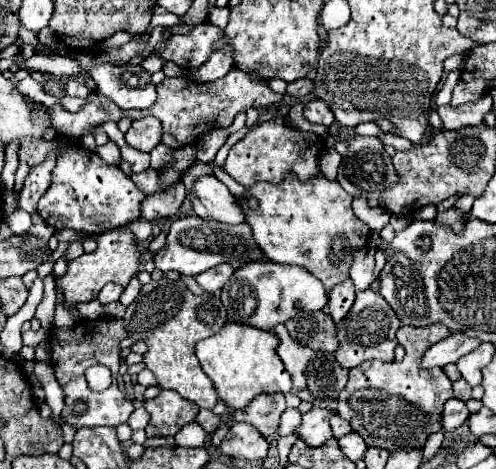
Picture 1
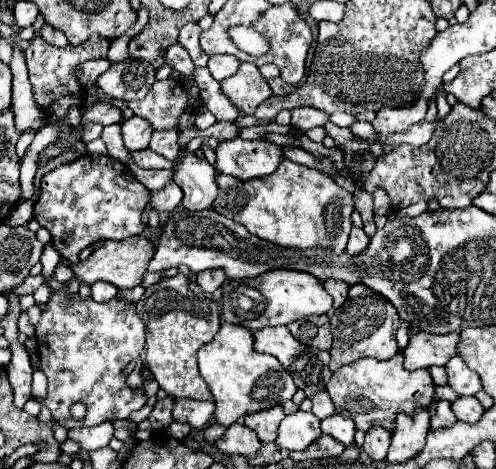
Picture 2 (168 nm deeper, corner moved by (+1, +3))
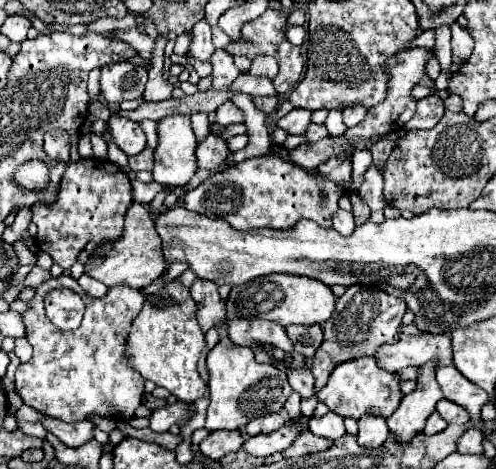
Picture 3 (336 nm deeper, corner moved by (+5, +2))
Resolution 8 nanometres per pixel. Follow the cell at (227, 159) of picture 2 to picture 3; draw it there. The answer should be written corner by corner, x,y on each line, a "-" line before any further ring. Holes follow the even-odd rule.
208,135
202,143
198,143
198,149
196,149
198,165
202,169
208,169
208,171
224,171
224,169
230,169
226,165
228,155
230,155
230,149
228,149
226,141
222,141
222,139
214,137
214,135

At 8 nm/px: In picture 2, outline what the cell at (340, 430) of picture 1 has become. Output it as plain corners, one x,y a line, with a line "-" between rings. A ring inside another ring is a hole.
316,392
314,396
310,396
310,400
312,400
312,412
314,412
320,420
334,414
334,404
332,404
328,392

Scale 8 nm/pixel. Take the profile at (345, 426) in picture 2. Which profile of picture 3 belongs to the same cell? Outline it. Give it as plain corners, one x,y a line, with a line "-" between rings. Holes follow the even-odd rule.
326,413
324,417
312,417
308,421
308,427
314,435
318,437
326,437
326,439
340,439
346,431
344,431
344,419
340,415
334,413

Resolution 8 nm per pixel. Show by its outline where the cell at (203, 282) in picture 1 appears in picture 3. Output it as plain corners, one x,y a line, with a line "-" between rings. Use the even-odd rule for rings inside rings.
196,279
190,287
192,299
198,303
198,323
208,331
212,325
224,323
224,301
218,295
218,287
212,281

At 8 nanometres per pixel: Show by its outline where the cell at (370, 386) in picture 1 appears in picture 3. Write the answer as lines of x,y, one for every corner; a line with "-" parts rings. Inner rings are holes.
360,357
338,365
316,397
322,403
326,403
332,413
338,413
342,417
352,417
358,421
364,413
368,413
382,415
384,419
388,419
400,405
400,399
404,397
400,385
402,385
400,377
396,373
386,373
384,369
380,369
374,357

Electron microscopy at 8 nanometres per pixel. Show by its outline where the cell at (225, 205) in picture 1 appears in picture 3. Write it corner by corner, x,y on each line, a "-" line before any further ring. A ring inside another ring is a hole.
166,117
158,121
158,135
160,135
160,145
154,151
154,181
164,183
164,185
188,185
190,179
198,171
196,163
196,137
190,127
190,117

